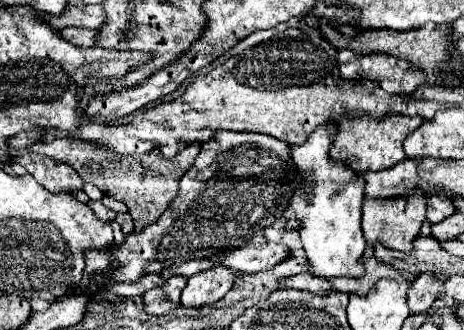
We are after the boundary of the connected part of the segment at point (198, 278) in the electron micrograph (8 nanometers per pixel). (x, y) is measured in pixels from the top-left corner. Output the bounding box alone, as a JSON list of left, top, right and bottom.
[181,265,235,309]

